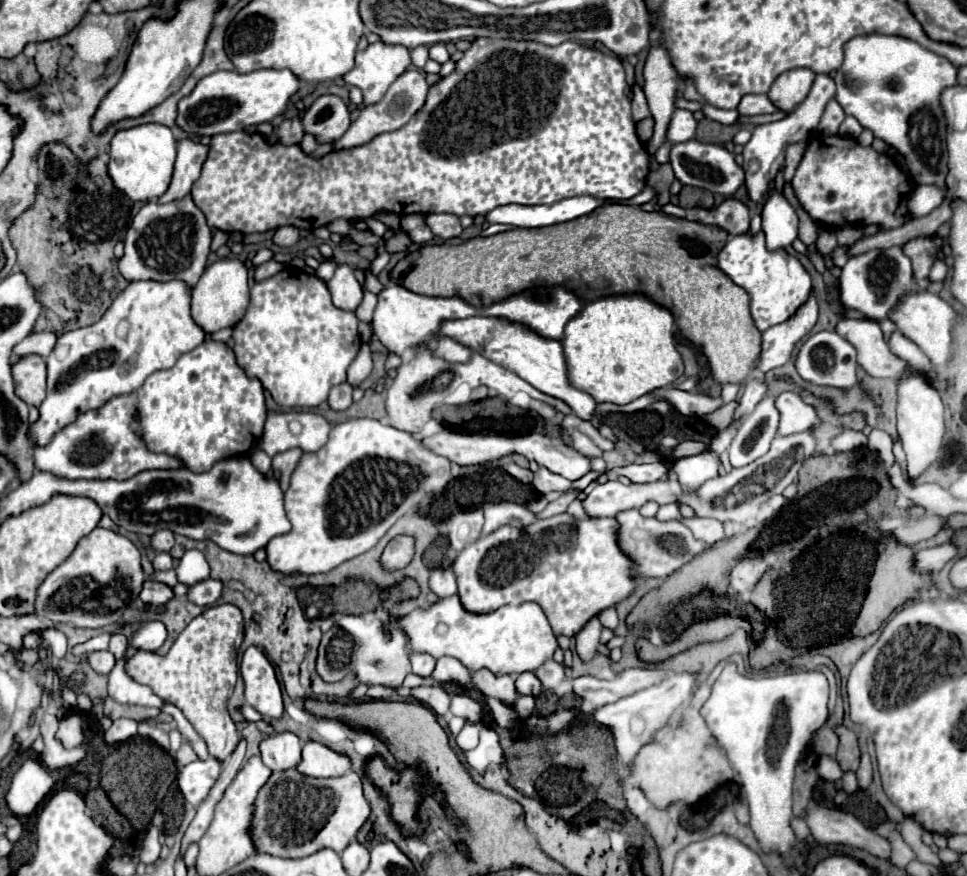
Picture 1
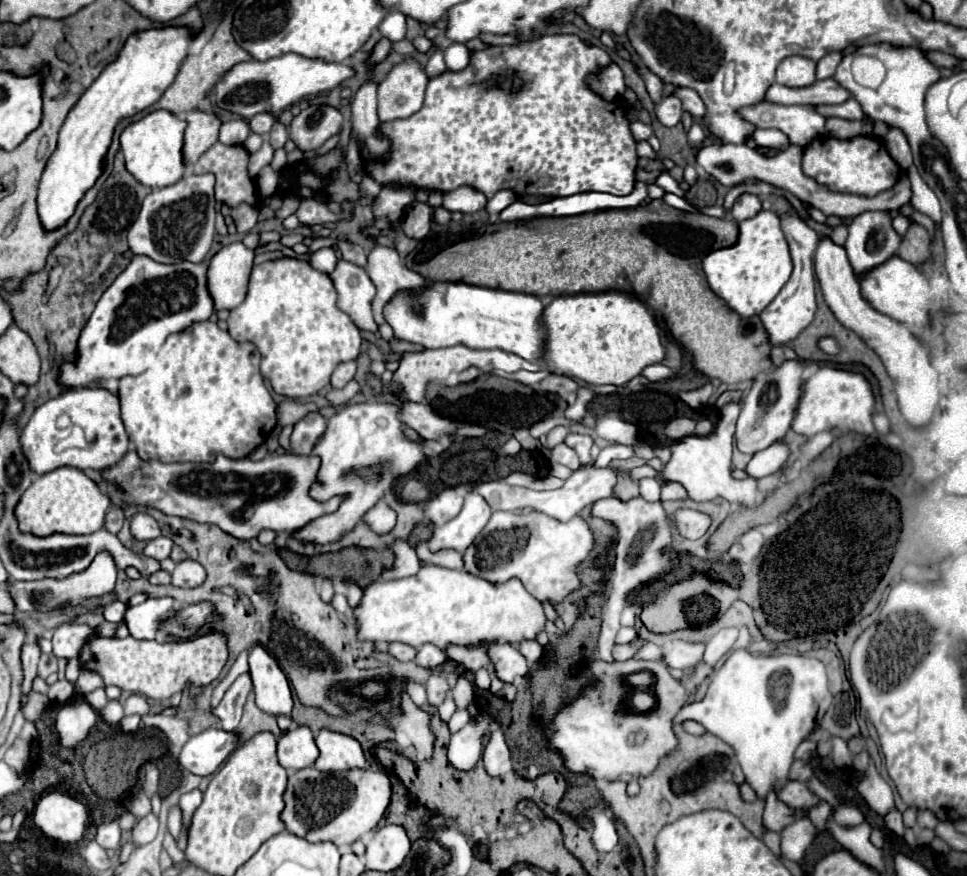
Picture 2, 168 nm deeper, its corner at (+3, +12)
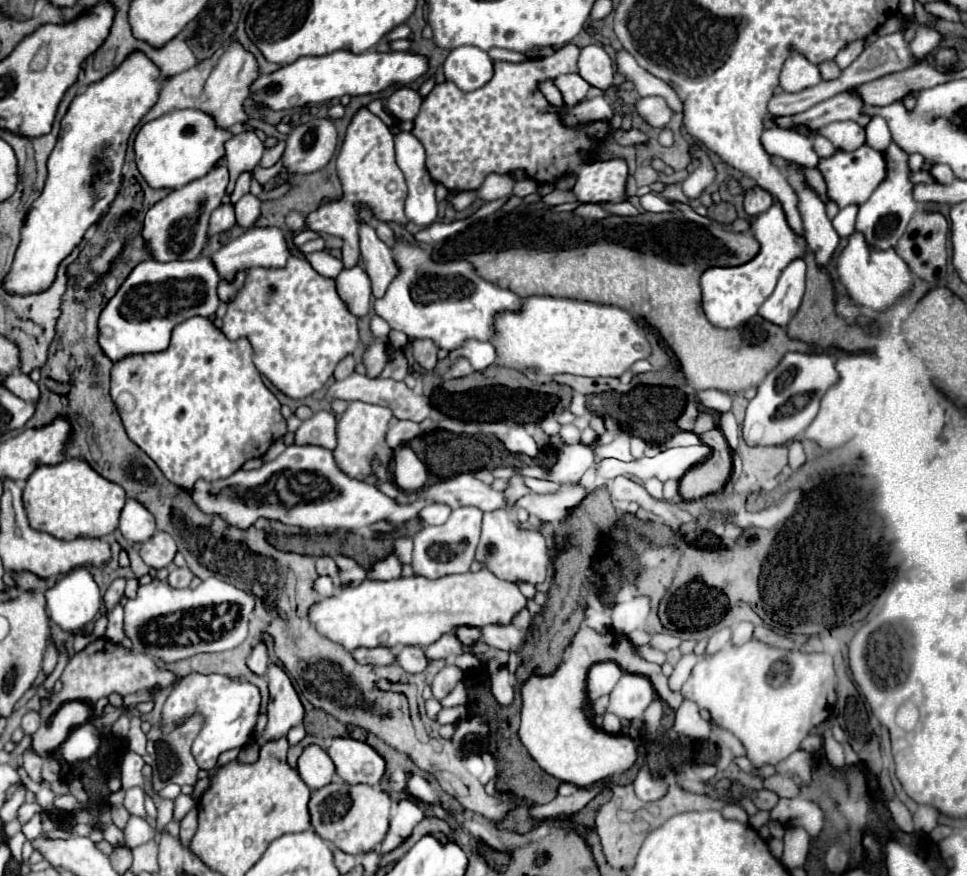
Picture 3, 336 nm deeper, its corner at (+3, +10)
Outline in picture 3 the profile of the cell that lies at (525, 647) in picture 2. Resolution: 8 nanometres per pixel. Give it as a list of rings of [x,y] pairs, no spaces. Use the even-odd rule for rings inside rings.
[[[485,626],[483,640],[503,652],[509,653],[508,669],[515,675],[518,666],[521,666],[521,650],[525,644],[525,634],[517,626]]]

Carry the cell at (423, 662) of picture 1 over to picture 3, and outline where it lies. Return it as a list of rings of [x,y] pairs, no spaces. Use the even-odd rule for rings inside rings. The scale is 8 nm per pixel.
[[[377,646],[377,648],[361,648],[361,650],[355,650],[353,652],[353,658],[357,658],[357,662],[365,662],[365,664],[395,664],[397,662],[397,656],[391,648],[383,648],[383,646]]]

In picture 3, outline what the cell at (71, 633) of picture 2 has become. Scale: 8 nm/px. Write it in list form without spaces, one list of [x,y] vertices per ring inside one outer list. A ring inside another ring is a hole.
[[[49,640],[49,646],[45,648],[45,656],[43,656],[43,672],[51,674],[55,664],[57,664],[57,646],[53,640]]]

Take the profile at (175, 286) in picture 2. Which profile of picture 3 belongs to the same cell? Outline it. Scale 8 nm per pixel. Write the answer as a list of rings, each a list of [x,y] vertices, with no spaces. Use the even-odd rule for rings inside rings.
[[[209,258],[189,262],[139,262],[125,278],[117,294],[107,302],[99,316],[99,346],[111,362],[119,362],[133,354],[163,352],[169,346],[171,330],[193,318],[211,318],[219,306],[217,298],[219,272]]]

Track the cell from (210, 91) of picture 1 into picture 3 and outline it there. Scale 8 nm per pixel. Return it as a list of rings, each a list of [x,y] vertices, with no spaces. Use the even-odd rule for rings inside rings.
[[[337,50],[325,56],[303,56],[293,64],[281,66],[271,74],[261,74],[251,86],[249,96],[255,104],[269,110],[291,110],[303,108],[305,104],[319,104],[343,94],[361,96],[375,94],[391,84],[409,84],[427,72],[427,58],[415,56],[411,52],[389,52],[381,54],[375,50],[363,54],[351,54],[347,50]]]

